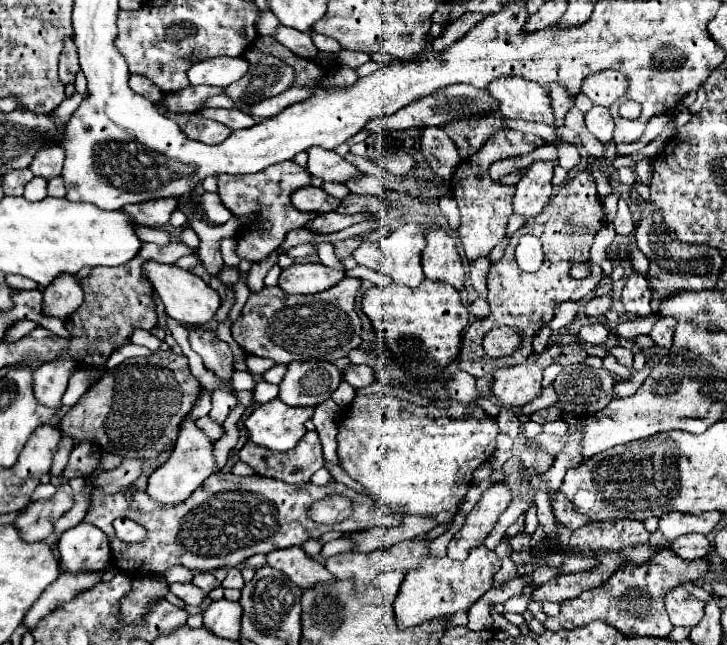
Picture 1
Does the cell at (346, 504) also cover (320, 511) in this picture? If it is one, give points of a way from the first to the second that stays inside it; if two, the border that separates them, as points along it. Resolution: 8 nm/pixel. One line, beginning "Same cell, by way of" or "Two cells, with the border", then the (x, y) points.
Same cell, by way of (332, 501)

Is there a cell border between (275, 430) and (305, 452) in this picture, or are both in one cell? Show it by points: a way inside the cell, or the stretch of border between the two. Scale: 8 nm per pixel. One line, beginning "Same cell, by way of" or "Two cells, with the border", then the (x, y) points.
Two cells, with the border (247, 440), (254, 442), (257, 446), (267, 448), (267, 450), (288, 452), (295, 448), (295, 446), (298, 446), (299, 440), (308, 432)

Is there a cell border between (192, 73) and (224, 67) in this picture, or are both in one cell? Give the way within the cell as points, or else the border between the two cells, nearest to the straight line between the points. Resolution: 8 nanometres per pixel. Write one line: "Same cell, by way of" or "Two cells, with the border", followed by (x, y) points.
Same cell, by way of (208, 66)

